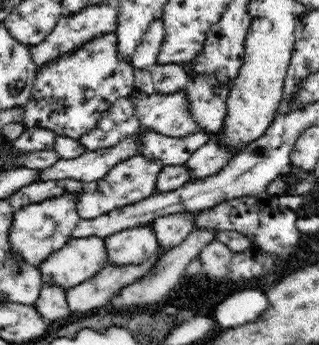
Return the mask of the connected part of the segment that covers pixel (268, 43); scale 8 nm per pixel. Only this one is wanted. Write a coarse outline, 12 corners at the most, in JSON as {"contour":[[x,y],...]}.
{"contour":[[254,18],[228,88],[222,128],[232,156],[280,116],[295,38]]}

